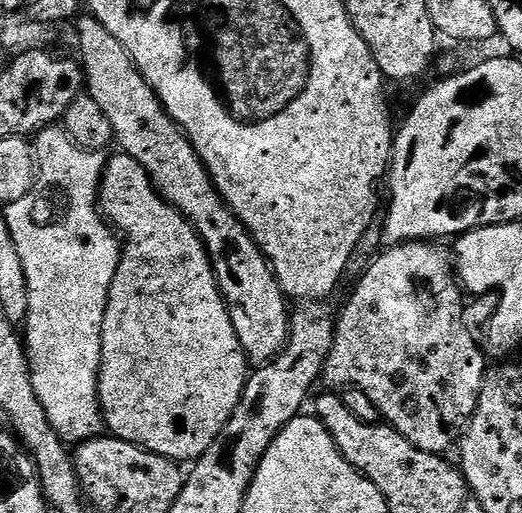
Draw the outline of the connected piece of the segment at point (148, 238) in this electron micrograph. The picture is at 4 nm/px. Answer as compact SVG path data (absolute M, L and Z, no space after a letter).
M111 156L107 160L106 167L102 170L102 184L98 187L98 208L103 218L119 234L124 235L122 258L118 264L116 279L110 288L108 307L104 311L102 366L98 372L98 401L102 405L102 419L105 428L113 436L124 439L133 445L139 445L142 449L152 451L161 457L186 463L186 460L189 462L191 459L201 457L204 450L218 438L220 431L228 423L232 411L240 403L242 392L246 386L248 362L245 351L240 347L240 339L236 339L236 327L232 327L230 313L226 310L226 301L222 297L222 292L218 290L218 281L214 277L210 256L207 255L206 248L203 247L198 233L177 209L172 208L159 197L158 190L150 184L150 177L144 171L144 167L140 167L140 163L129 159L123 160L121 156L118 157L113 158Z

